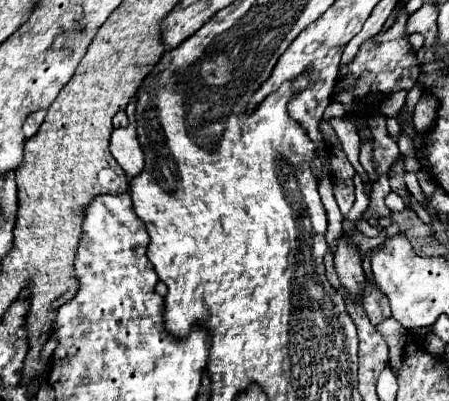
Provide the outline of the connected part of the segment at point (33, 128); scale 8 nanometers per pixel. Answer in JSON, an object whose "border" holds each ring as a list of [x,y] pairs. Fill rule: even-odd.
{"border":[[[35,110],[33,114],[29,114],[29,116],[27,116],[27,120],[25,120],[25,124],[23,124],[25,138],[31,138],[31,136],[39,130],[39,126],[41,126],[41,122],[43,122],[45,114],[47,114],[45,110]]]}

